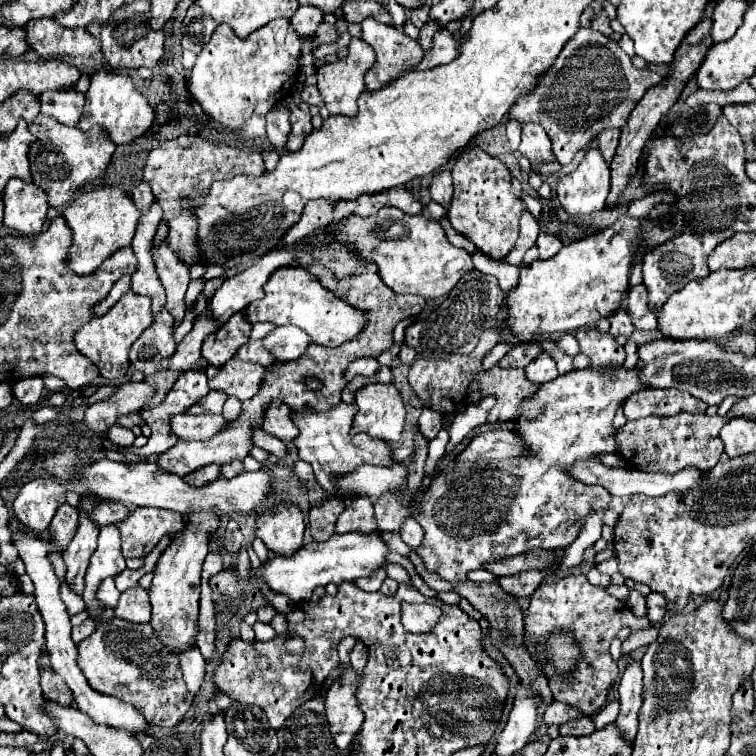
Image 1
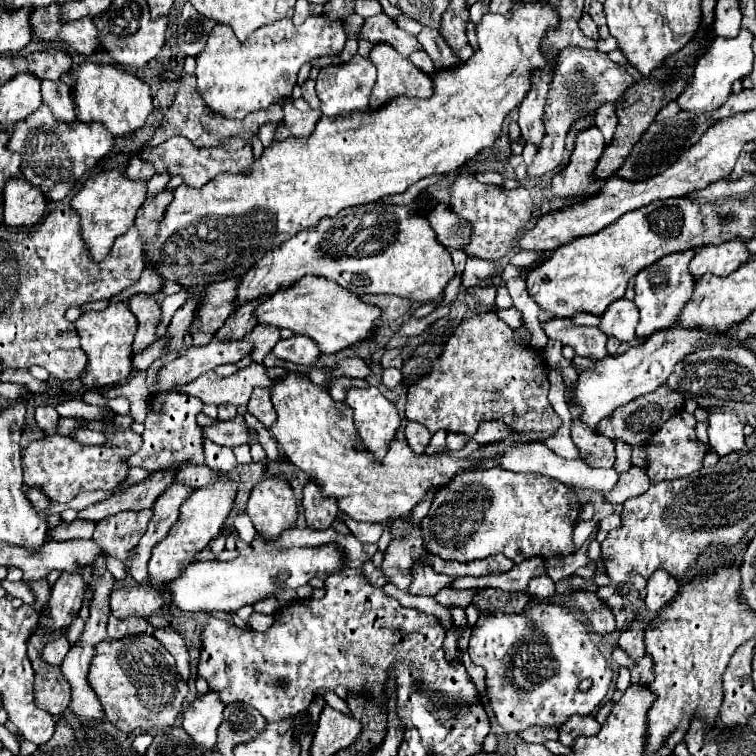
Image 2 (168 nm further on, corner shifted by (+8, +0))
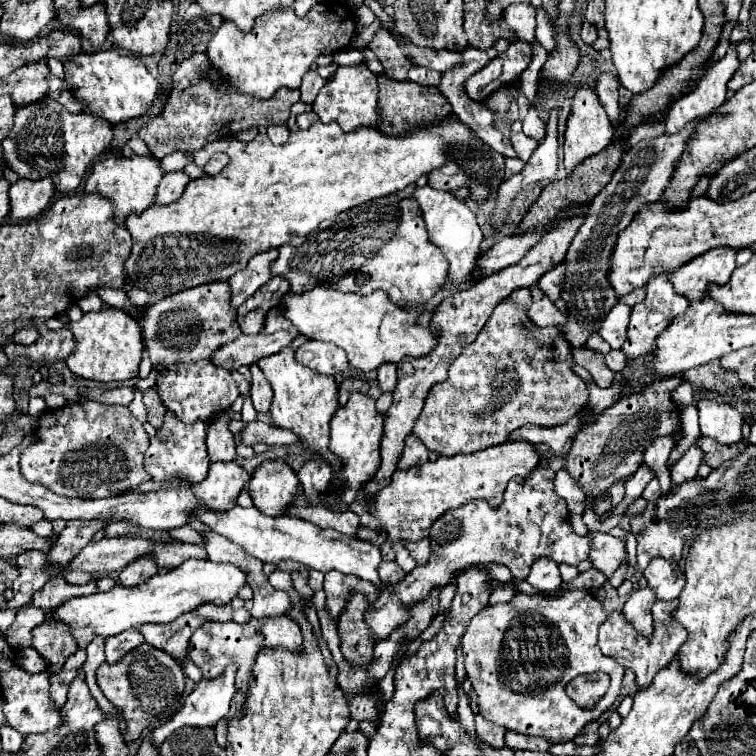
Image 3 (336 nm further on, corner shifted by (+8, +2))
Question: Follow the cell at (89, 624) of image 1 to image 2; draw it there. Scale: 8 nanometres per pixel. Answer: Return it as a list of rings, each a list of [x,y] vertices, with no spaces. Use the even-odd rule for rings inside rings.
[[[61,637],[57,641],[47,643],[43,647],[43,651],[41,651],[41,657],[47,663],[51,663],[51,665],[61,665],[61,661],[63,661],[63,657],[65,657],[67,651],[69,651],[69,641],[67,641],[67,637]]]

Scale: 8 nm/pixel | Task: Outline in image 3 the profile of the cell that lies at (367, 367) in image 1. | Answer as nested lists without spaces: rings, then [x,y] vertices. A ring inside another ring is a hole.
[[[213,281],[205,283],[175,295],[169,295],[155,305],[147,307],[141,317],[141,329],[145,337],[145,347],[149,353],[149,359],[153,363],[153,369],[157,371],[155,387],[159,391],[159,399],[171,411],[179,421],[183,423],[195,423],[195,421],[211,421],[215,413],[227,411],[233,401],[237,399],[239,391],[231,377],[229,369],[213,365],[213,353],[223,347],[229,341],[235,341],[239,337],[239,325],[237,325],[237,309],[231,307],[231,287],[227,281]]]

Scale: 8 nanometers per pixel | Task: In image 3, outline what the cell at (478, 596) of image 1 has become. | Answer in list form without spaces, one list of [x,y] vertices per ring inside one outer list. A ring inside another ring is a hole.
[[[589,569],[585,573],[579,573],[569,587],[573,587],[573,589],[585,589],[589,593],[595,593],[605,581],[607,581],[607,577],[601,577],[597,569]]]

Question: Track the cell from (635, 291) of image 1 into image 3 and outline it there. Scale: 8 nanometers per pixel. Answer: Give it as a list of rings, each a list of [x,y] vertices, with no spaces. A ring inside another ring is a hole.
[[[617,303],[617,305],[613,307],[613,311],[609,311],[609,315],[605,317],[605,321],[603,321],[603,325],[601,325],[599,335],[601,335],[613,349],[619,349],[619,347],[625,343],[625,339],[627,339],[625,331],[627,331],[627,325],[629,325],[629,311],[631,311],[631,307],[623,305],[623,303]]]

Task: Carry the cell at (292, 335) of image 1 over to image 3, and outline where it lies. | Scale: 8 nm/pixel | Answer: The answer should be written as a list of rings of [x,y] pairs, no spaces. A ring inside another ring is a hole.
[[[307,341],[297,349],[295,357],[301,365],[323,375],[337,375],[349,367],[347,355],[339,347],[323,341]]]

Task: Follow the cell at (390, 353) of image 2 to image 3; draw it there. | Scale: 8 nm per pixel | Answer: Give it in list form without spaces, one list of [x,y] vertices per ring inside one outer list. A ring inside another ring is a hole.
[[[385,363],[385,367],[381,367],[377,371],[377,381],[379,381],[379,387],[383,393],[391,393],[397,385],[397,367]]]

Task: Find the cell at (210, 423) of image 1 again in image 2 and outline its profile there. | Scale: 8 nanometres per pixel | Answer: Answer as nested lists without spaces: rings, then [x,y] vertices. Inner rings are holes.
[[[237,415],[231,421],[215,421],[207,427],[203,427],[203,439],[209,439],[217,445],[243,445],[247,443],[247,431],[245,431],[245,421],[241,415]]]

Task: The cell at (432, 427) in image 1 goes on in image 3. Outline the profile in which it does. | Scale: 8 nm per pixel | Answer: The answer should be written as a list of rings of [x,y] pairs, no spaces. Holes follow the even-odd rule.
[[[409,435],[409,439],[405,441],[405,451],[403,451],[403,455],[401,455],[399,463],[397,463],[397,469],[407,471],[407,469],[419,465],[421,459],[427,461],[427,453],[429,451],[425,451],[425,447],[421,447],[421,443],[417,443],[417,437]]]

